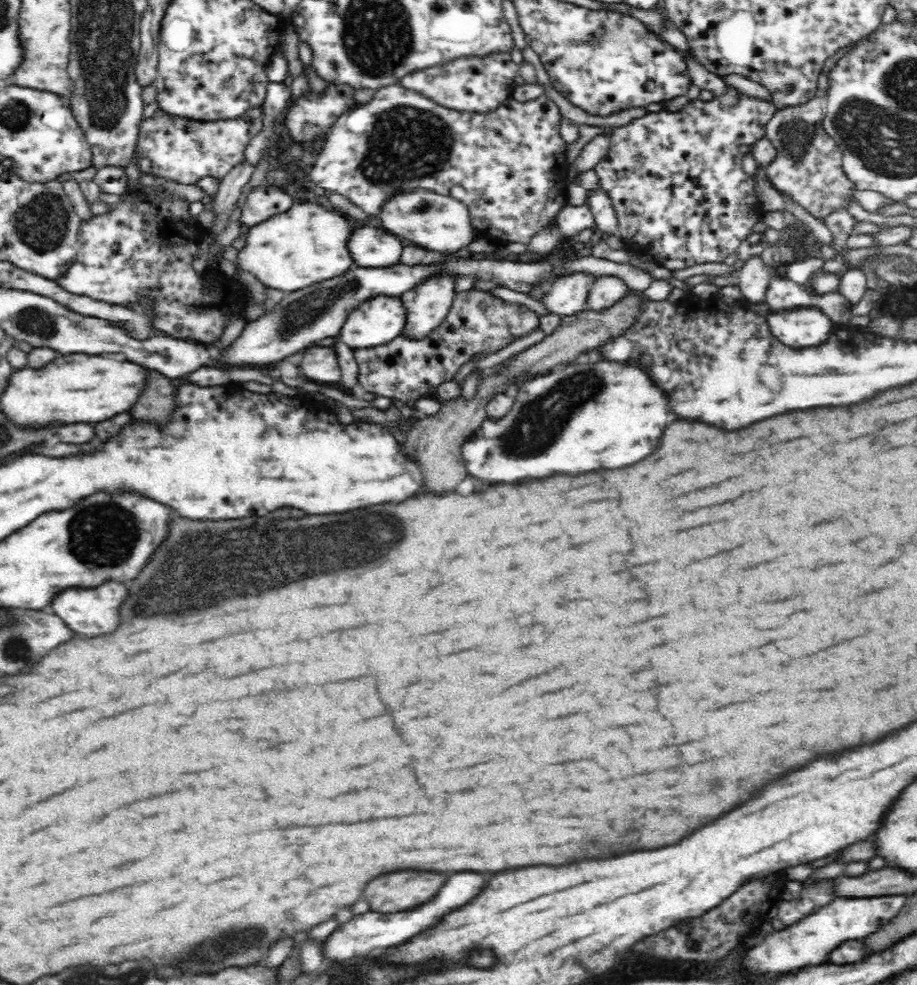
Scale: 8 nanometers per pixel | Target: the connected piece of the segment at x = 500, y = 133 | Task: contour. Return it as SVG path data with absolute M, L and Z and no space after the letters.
M386 86L376 90L374 98L370 104L361 104L350 112L338 116L335 120L334 126L330 130L330 134L324 141L322 152L317 154L316 162L313 167L308 167L309 174L300 180L300 184L304 184L305 188L311 189L313 186L319 186L326 190L331 190L346 196L349 202L360 207L364 213L379 217L381 208L384 207L387 200L392 200L398 194L408 194L408 191L415 190L415 188L426 189L441 196L452 196L455 200L462 202L469 208L471 216L471 224L476 230L500 230L502 238L506 242L518 242L518 244L527 245L536 234L546 228L553 228L557 226L557 218L560 211L566 207L567 201L564 198L565 190L570 182L566 180L567 167L569 163L566 161L566 141L562 139L560 133L561 120L563 116L559 111L559 107L548 97L542 95L536 100L529 102L516 102L512 97L509 98L508 104L502 104L494 112L487 113L473 113L460 112L452 110L434 103L432 100L426 98L414 90L406 90L402 86Z

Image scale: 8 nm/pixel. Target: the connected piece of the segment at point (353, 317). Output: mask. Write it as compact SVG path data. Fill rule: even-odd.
M376 296L350 312L340 336L350 348L372 348L388 344L403 334L407 323L402 304L392 296Z

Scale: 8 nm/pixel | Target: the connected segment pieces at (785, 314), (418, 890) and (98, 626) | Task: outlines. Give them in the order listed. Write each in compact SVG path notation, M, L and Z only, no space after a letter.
M815 306L772 312L767 323L776 339L792 348L822 345L836 325Z
M418 870L390 872L374 878L362 898L370 908L378 908L378 912L402 912L432 900L444 882L446 874Z
M108 582L98 588L68 588L52 600L52 608L70 626L70 630L84 636L100 636L102 632L110 632L114 624L120 624L118 604L122 604L122 596L126 596L126 586L116 582Z

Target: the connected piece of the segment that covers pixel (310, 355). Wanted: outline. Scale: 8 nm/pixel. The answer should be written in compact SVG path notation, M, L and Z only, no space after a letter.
M312 346L302 351L300 363L301 374L306 380L318 382L319 384L334 384L340 380L340 368L335 350Z

